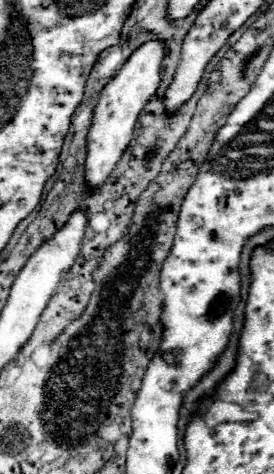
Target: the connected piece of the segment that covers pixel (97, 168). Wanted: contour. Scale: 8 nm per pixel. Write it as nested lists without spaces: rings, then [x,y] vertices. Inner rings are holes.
[[[150,40],[138,46],[126,64],[120,68],[120,72],[102,88],[98,96],[98,104],[94,108],[94,120],[88,132],[88,158],[86,158],[86,182],[92,188],[98,188],[114,170],[116,162],[120,160],[122,152],[132,140],[134,134],[134,124],[138,120],[138,114],[142,108],[148,104],[148,100],[156,94],[160,86],[160,70],[162,70],[162,60],[166,56],[168,48],[162,40]]]

